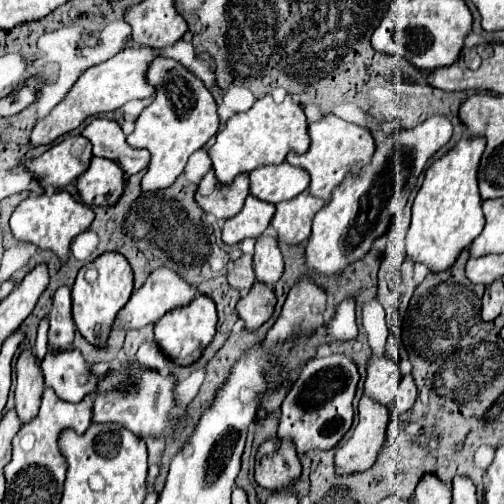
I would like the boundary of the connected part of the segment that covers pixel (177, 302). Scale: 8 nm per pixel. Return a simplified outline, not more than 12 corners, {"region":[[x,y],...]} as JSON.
{"region":[[156,268],[114,328],[144,328],[190,304],[196,290],[170,268]]}

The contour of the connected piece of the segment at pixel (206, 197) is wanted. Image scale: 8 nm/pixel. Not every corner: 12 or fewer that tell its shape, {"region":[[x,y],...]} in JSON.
{"region":[[210,170],[198,184],[198,206],[228,220],[248,196],[248,174],[232,184]]}

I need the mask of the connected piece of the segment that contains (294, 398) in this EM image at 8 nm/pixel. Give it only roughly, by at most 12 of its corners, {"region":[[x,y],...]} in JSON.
{"region":[[310,360],[282,402],[280,440],[330,450],[352,426],[358,368]]}

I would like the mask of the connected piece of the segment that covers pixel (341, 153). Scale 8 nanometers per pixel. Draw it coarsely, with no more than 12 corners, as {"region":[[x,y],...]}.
{"region":[[334,114],[308,124],[310,148],[286,162],[330,200],[348,170],[372,160],[368,128]]}

